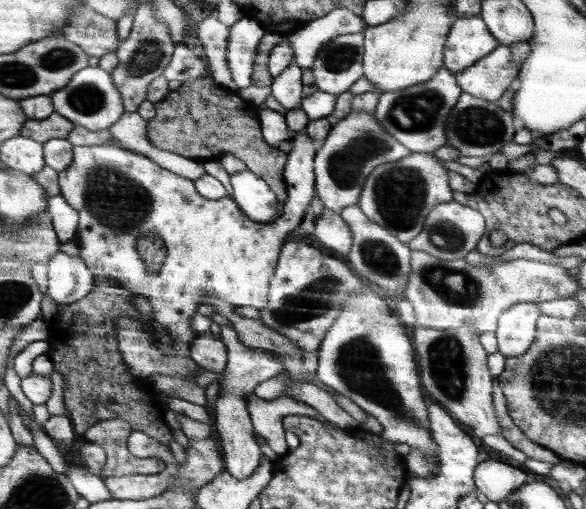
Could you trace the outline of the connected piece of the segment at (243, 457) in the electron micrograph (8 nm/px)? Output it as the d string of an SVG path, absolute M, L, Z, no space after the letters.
M222 326L221 340L227 347L227 364L225 376L220 381L223 393L220 393L215 404L216 429L222 441L224 451L225 470L234 479L246 479L250 477L261 464L260 446L255 440L253 420L250 417L246 396L254 391L254 388L263 381L285 372L285 365L272 352L263 350L257 354L252 348L240 343L237 333L232 326Z

